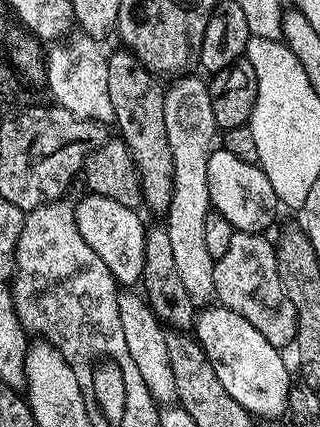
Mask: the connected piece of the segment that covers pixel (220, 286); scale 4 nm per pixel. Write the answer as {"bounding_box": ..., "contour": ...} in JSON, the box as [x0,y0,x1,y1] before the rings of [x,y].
{"bounding_box":[215,232,297,350],"contour":[[[253,232],[233,234],[229,251],[215,261],[215,300],[222,307],[233,310],[233,314],[241,314],[241,318],[251,323],[274,348],[287,350],[295,343],[297,310],[293,310],[293,302],[289,302],[289,294],[285,294],[278,271],[273,270],[273,244],[267,238]]]}

